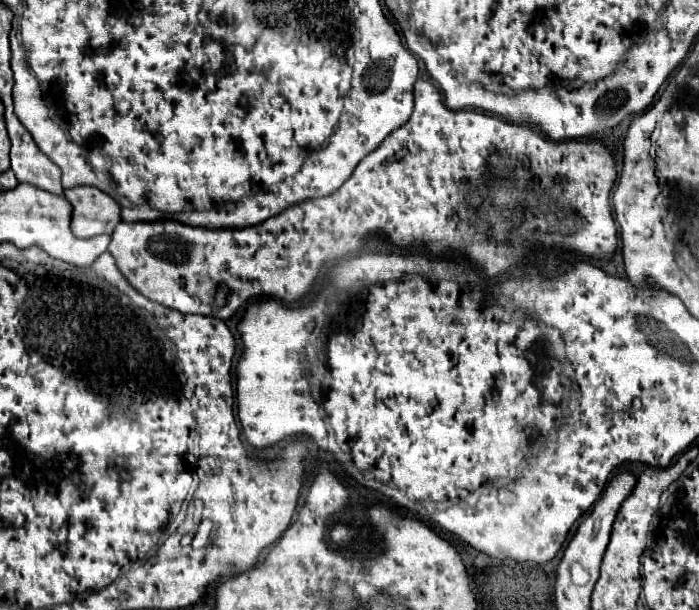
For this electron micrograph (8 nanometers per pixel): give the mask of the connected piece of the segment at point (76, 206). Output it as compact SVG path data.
M93 186L69 188L65 190L65 198L73 204L71 230L77 238L111 234L121 222L119 204Z

